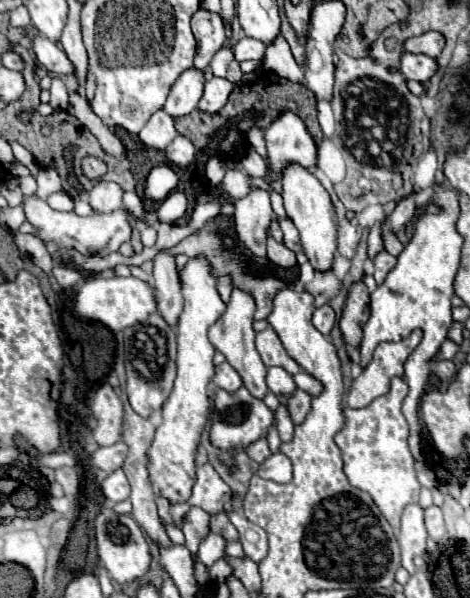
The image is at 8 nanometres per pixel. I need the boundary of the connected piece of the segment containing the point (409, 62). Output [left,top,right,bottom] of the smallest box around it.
[401,52,437,82]

